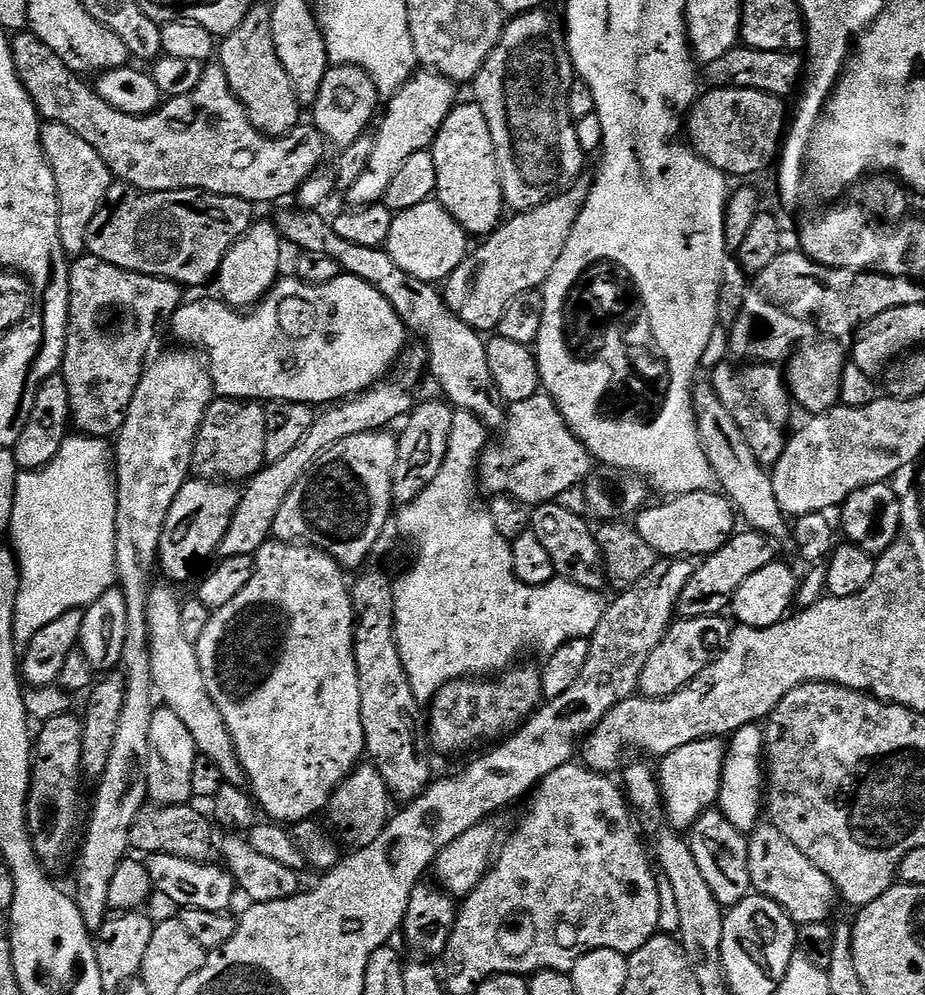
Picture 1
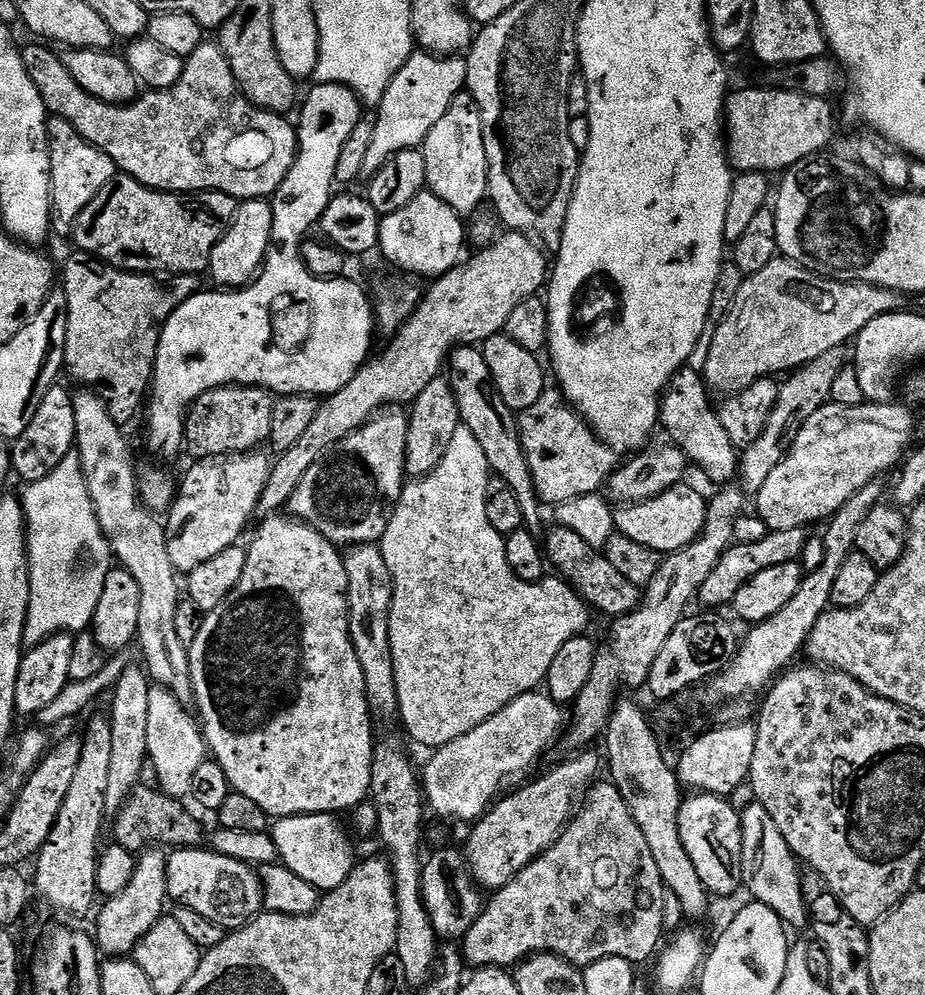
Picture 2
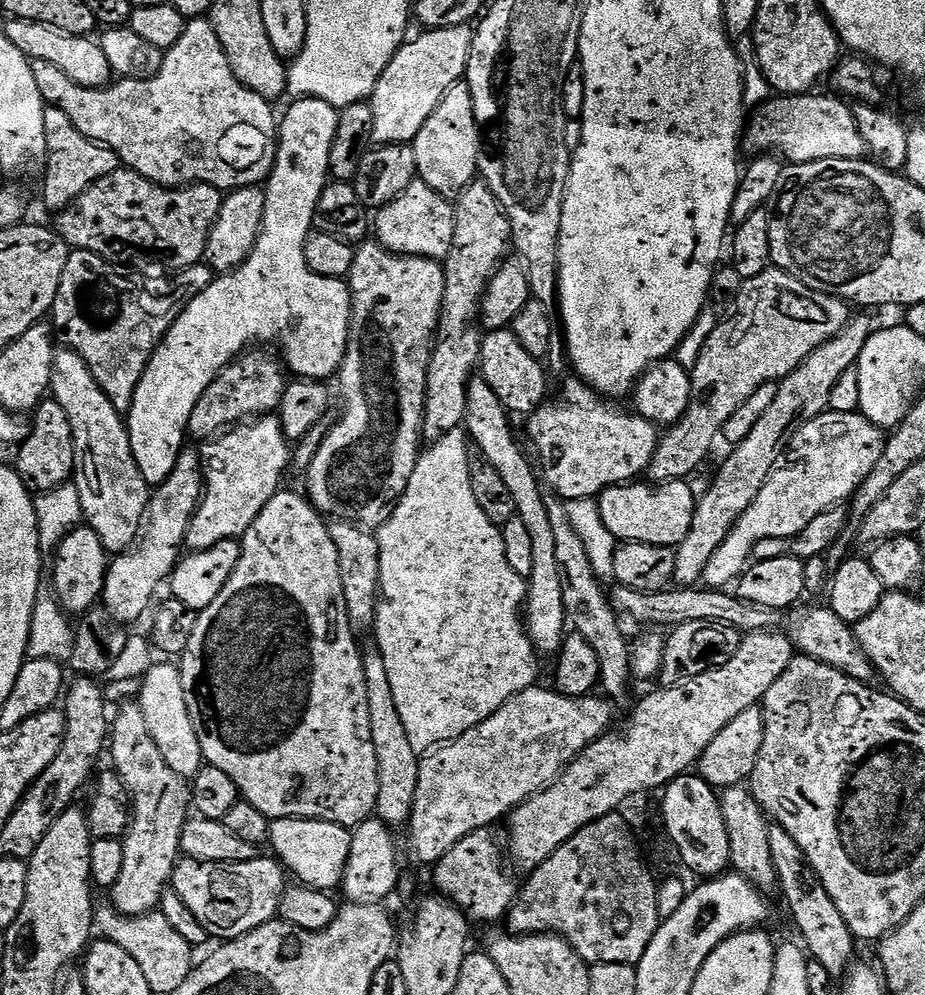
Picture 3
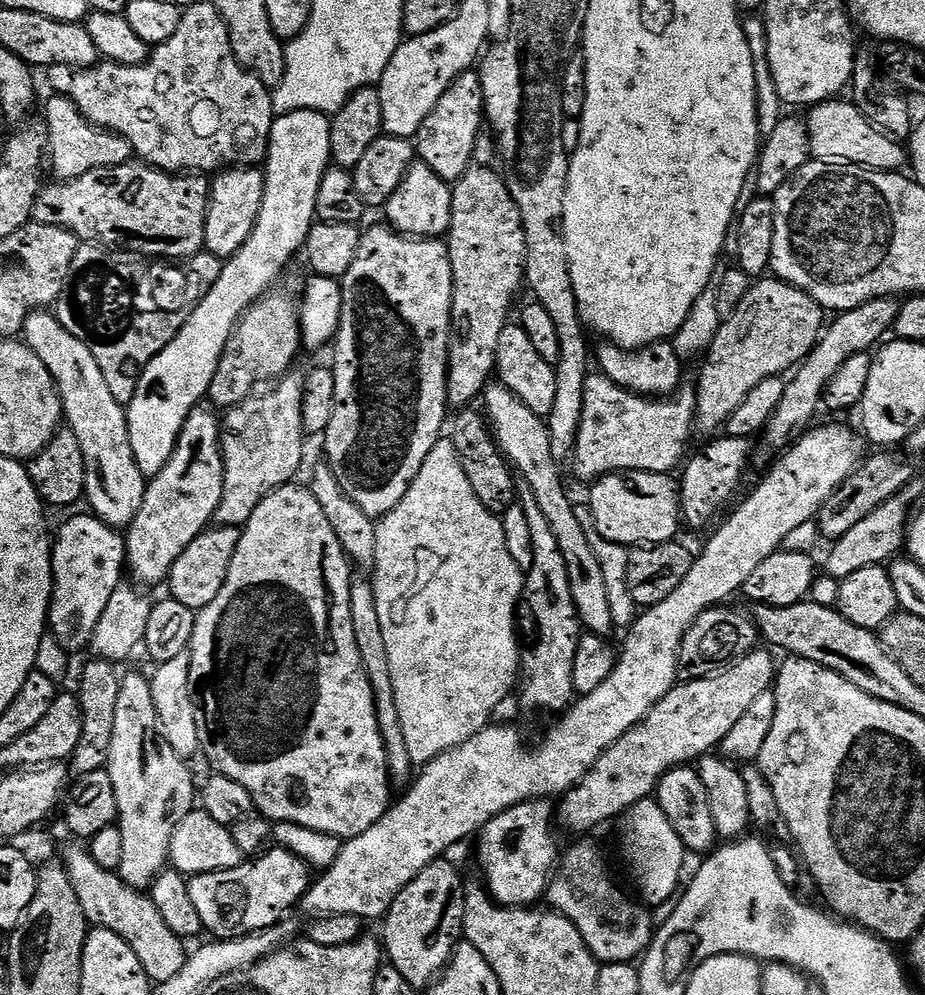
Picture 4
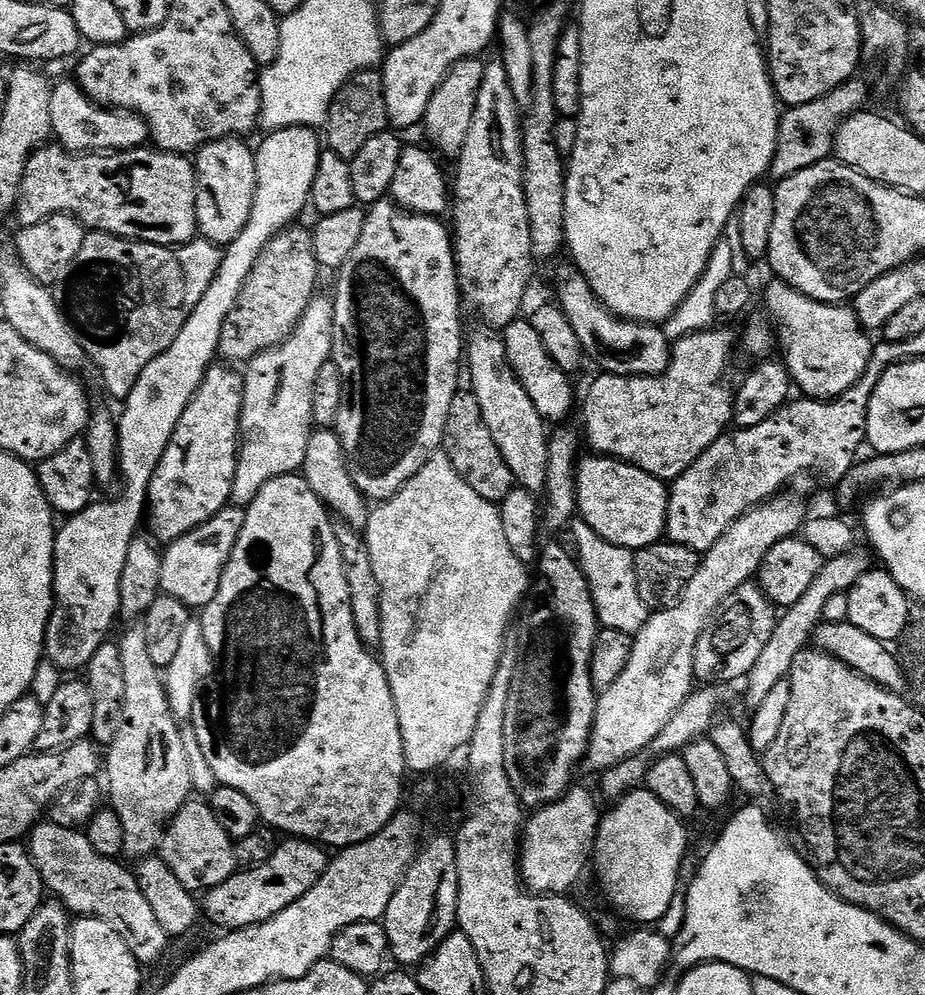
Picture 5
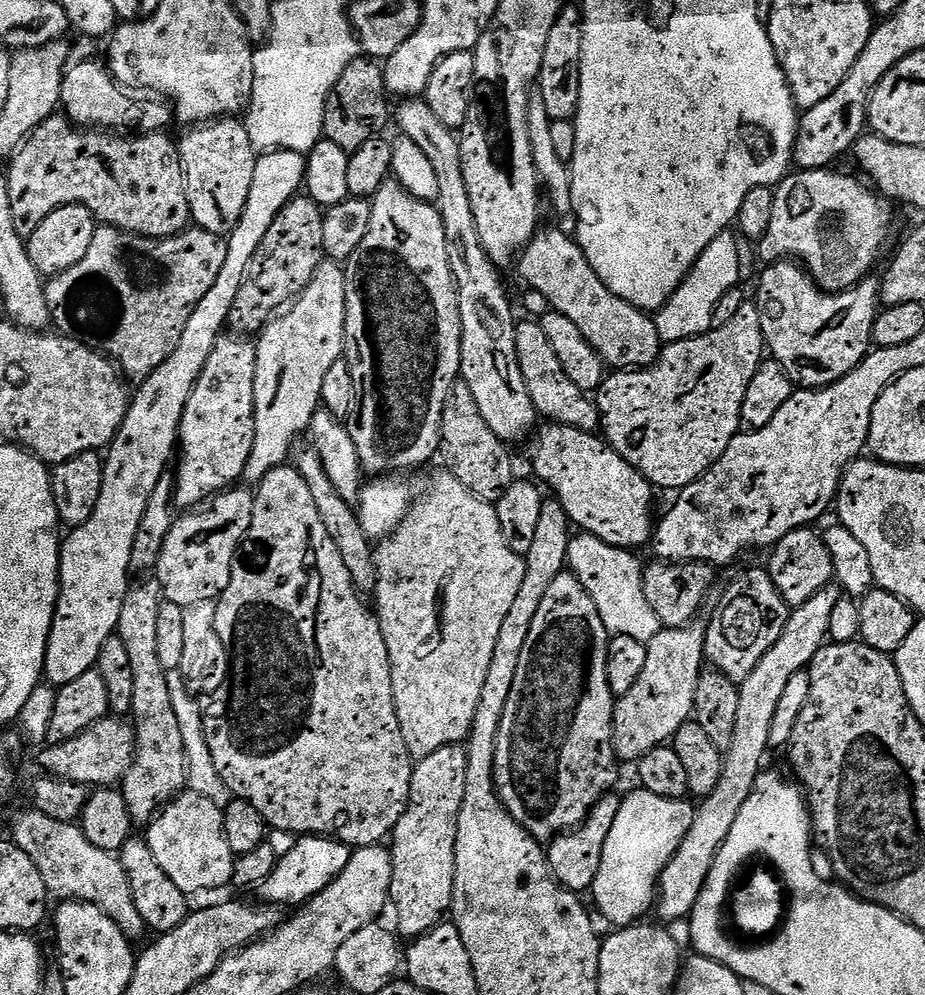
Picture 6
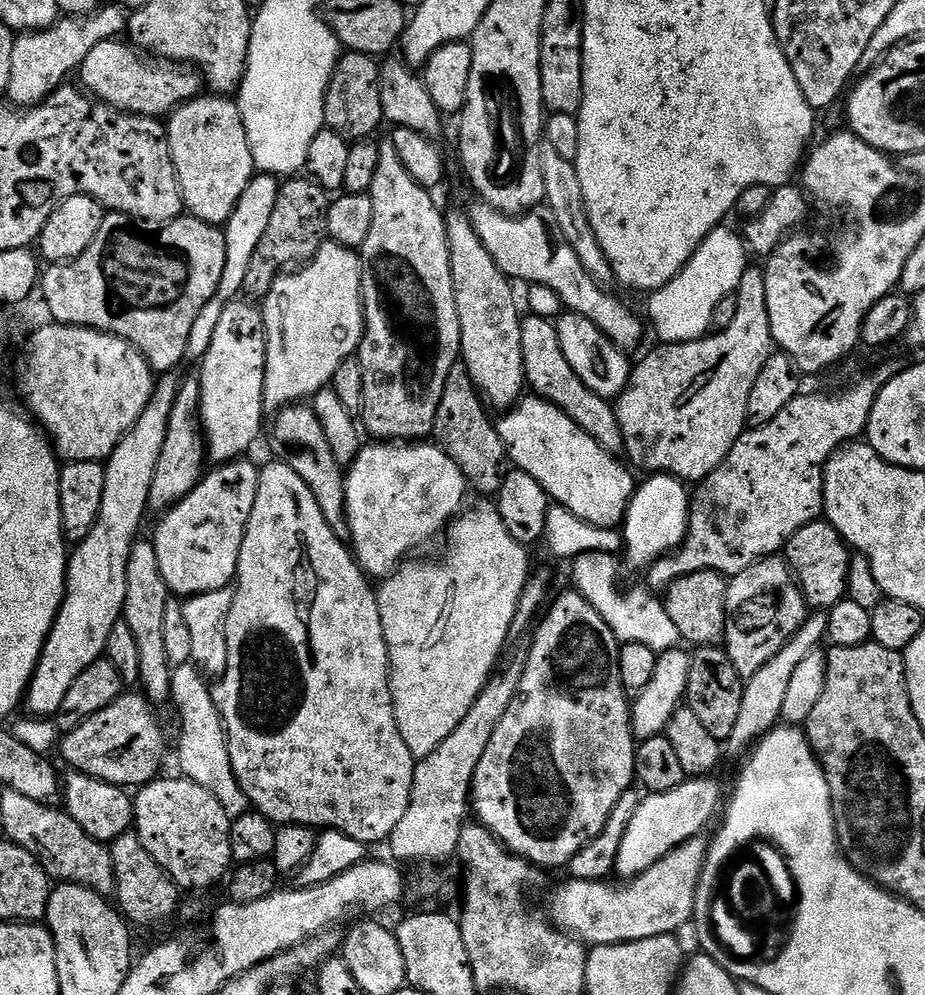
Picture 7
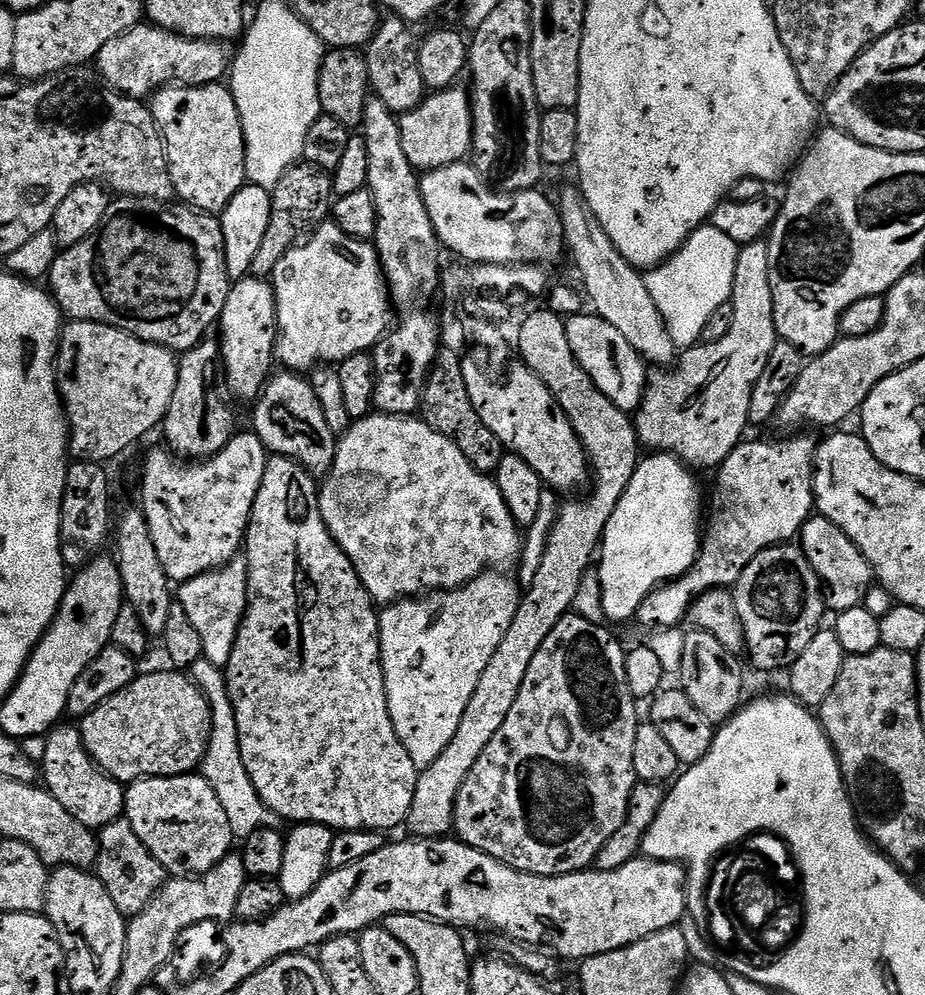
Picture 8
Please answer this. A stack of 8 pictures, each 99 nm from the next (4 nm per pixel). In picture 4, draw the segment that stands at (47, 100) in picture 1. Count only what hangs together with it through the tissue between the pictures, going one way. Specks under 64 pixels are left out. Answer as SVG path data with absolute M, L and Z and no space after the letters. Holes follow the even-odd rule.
M193 2L189 8L183 9L178 30L174 30L171 38L166 38L166 42L155 45L151 49L148 61L145 64L126 66L125 64L113 64L111 62L97 62L91 68L75 68L74 66L62 66L55 64L46 70L48 84L52 87L51 91L58 96L70 98L74 106L97 128L105 128L107 132L114 132L117 136L126 138L130 142L133 153L143 163L152 165L153 168L160 168L164 172L173 174L216 174L225 166L260 166L267 161L268 143L272 133L272 121L274 113L272 110L272 92L269 85L259 80L254 73L241 66L238 58L234 58L234 50L230 46L230 34L222 14L217 10L215 3L200 4Z

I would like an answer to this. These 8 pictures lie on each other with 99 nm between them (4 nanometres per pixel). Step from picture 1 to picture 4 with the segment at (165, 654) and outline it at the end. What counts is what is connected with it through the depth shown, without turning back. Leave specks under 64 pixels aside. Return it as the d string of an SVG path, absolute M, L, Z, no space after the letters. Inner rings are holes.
M37 310L26 318L22 333L23 343L28 345L38 358L42 358L42 366L50 370L50 374L56 383L56 389L60 395L60 401L64 407L64 420L67 427L74 430L78 438L78 446L82 446L82 462L86 462L86 482L84 483L84 495L86 504L89 504L91 515L98 517L109 528L117 530L127 529L134 522L138 510L142 510L142 498L146 487L146 477L142 470L138 470L138 462L134 458L134 446L130 446L130 430L128 429L128 413L125 405L110 394L106 387L106 378L102 378L102 370L98 370L98 362L94 362L94 354L51 311Z

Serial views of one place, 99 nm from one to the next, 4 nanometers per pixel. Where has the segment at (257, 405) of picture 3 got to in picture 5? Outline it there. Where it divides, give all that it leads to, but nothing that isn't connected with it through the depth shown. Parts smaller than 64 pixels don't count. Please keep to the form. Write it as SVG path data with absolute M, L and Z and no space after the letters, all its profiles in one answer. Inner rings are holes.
M300 227L280 229L280 233L260 252L250 274L241 284L234 310L230 310L226 322L222 322L219 355L225 356L225 361L247 362L260 352L269 352L284 343L300 324L312 297L317 295L316 279L322 275L322 269L314 254L311 231Z

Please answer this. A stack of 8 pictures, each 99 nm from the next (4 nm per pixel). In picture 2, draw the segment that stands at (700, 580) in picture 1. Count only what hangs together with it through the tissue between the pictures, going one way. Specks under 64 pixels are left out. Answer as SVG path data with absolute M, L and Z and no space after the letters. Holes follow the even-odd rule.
M795 527L791 530L769 531L761 542L752 542L732 545L718 558L718 566L706 582L702 582L699 603L704 603L708 610L720 610L720 607L731 605L732 600L754 578L754 574L762 574L762 570L770 570L770 566L782 566L783 564L795 564L805 548L805 544L811 536L808 528Z

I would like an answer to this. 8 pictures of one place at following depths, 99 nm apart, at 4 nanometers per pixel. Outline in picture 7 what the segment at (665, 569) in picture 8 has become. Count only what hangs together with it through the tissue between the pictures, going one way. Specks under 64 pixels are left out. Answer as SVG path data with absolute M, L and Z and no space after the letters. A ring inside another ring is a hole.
M652 474L637 487L628 503L628 513L622 525L623 555L636 568L647 569L657 560L673 553L684 542L687 532L690 492L674 476Z

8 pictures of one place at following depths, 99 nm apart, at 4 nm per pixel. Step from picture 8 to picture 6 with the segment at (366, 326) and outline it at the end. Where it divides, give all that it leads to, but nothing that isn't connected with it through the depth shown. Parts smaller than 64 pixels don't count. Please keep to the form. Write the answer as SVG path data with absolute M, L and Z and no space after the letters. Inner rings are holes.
M325 262L290 307L269 320L259 333L255 341L254 446L243 474L249 485L259 485L270 470L285 467L297 443L296 435L311 429L312 416L321 407L322 382L330 366L344 355L345 326L344 270L339 263Z

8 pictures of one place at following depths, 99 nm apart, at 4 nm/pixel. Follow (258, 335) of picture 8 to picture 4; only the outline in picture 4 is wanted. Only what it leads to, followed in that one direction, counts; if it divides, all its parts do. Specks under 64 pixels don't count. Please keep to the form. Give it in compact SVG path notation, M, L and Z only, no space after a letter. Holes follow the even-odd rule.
M197 406L186 418L170 462L166 462L160 473L147 481L142 510L138 510L134 522L126 529L126 568L131 579L141 585L163 585L167 581L174 562L182 558L182 550L186 550L186 546L190 546L190 542L194 542L194 538L202 535L213 523L222 502L222 420L211 407L204 407Z

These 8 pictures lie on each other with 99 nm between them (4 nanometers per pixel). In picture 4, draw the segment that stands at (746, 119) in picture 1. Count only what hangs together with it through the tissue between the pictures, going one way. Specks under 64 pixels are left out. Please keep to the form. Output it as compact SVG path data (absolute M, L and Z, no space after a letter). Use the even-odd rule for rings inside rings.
M833 98L811 105L806 112L806 131L808 146L815 159L860 164L864 168L878 168L881 172L900 172L903 164L905 167L905 145L880 131L847 99Z

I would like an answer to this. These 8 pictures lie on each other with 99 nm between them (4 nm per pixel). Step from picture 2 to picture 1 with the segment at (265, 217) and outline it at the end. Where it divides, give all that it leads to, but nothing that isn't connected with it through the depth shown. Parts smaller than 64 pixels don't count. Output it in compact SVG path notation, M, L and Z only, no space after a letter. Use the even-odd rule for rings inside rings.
M257 219L231 250L224 255L216 270L215 295L223 304L237 310L248 310L260 303L280 276L280 245L282 237L271 219Z

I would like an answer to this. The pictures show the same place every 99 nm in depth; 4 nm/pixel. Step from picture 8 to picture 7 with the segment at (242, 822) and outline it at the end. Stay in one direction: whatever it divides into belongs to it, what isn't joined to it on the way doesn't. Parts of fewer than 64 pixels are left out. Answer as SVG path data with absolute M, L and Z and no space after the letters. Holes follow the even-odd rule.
M189 662L178 664L172 670L171 703L176 703L176 712L180 715L180 772L183 779L210 790L214 798L226 810L229 818L235 818L249 811L250 805L242 786L228 765L228 743L224 733L224 720L212 700L212 688L199 668Z

